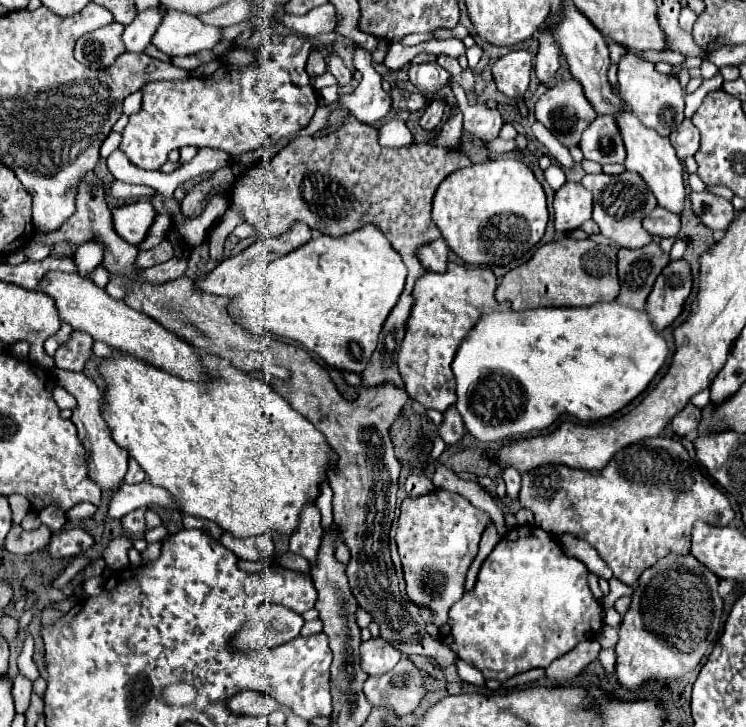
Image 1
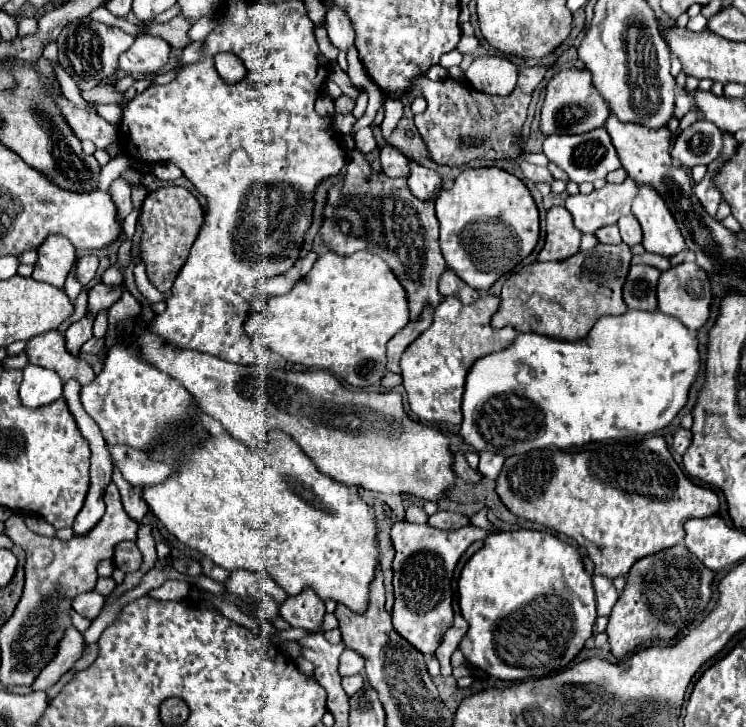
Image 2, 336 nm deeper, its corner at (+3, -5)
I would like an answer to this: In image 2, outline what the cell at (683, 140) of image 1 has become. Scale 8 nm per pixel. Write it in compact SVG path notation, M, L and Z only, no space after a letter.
M704 119L686 127L672 143L672 159L682 167L708 165L718 159L722 149L720 129Z

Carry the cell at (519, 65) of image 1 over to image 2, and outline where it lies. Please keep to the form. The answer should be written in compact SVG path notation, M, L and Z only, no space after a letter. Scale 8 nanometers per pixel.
M478 57L466 71L468 83L488 95L510 95L516 87L516 65L506 57Z

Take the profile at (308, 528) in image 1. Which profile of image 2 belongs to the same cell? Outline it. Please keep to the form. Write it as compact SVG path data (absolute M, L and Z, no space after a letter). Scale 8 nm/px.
M302 591L302 595L286 597L286 601L282 603L282 619L292 627L320 631L324 613L324 601L318 599L318 593L314 591Z

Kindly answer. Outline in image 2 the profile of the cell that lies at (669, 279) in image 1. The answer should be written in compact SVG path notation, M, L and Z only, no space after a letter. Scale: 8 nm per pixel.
M680 263L664 271L658 279L658 311L676 317L690 331L700 329L710 315L710 283L706 273L696 263Z

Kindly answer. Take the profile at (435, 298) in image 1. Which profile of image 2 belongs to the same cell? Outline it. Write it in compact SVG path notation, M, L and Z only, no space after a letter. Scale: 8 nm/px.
M480 295L474 303L464 305L456 297L444 297L434 309L432 325L404 351L400 369L402 385L408 395L410 411L422 421L462 423L462 393L464 379L474 359L500 351L516 337L516 329L506 325L502 329L490 327L490 317L498 311L500 299L494 295Z

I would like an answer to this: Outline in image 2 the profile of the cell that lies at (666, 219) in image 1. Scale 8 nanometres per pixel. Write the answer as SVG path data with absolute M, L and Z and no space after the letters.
M634 215L622 217L618 221L618 227L620 227L620 235L622 235L624 243L628 243L630 247L636 243L642 243L642 229L638 227L638 221L634 219Z

